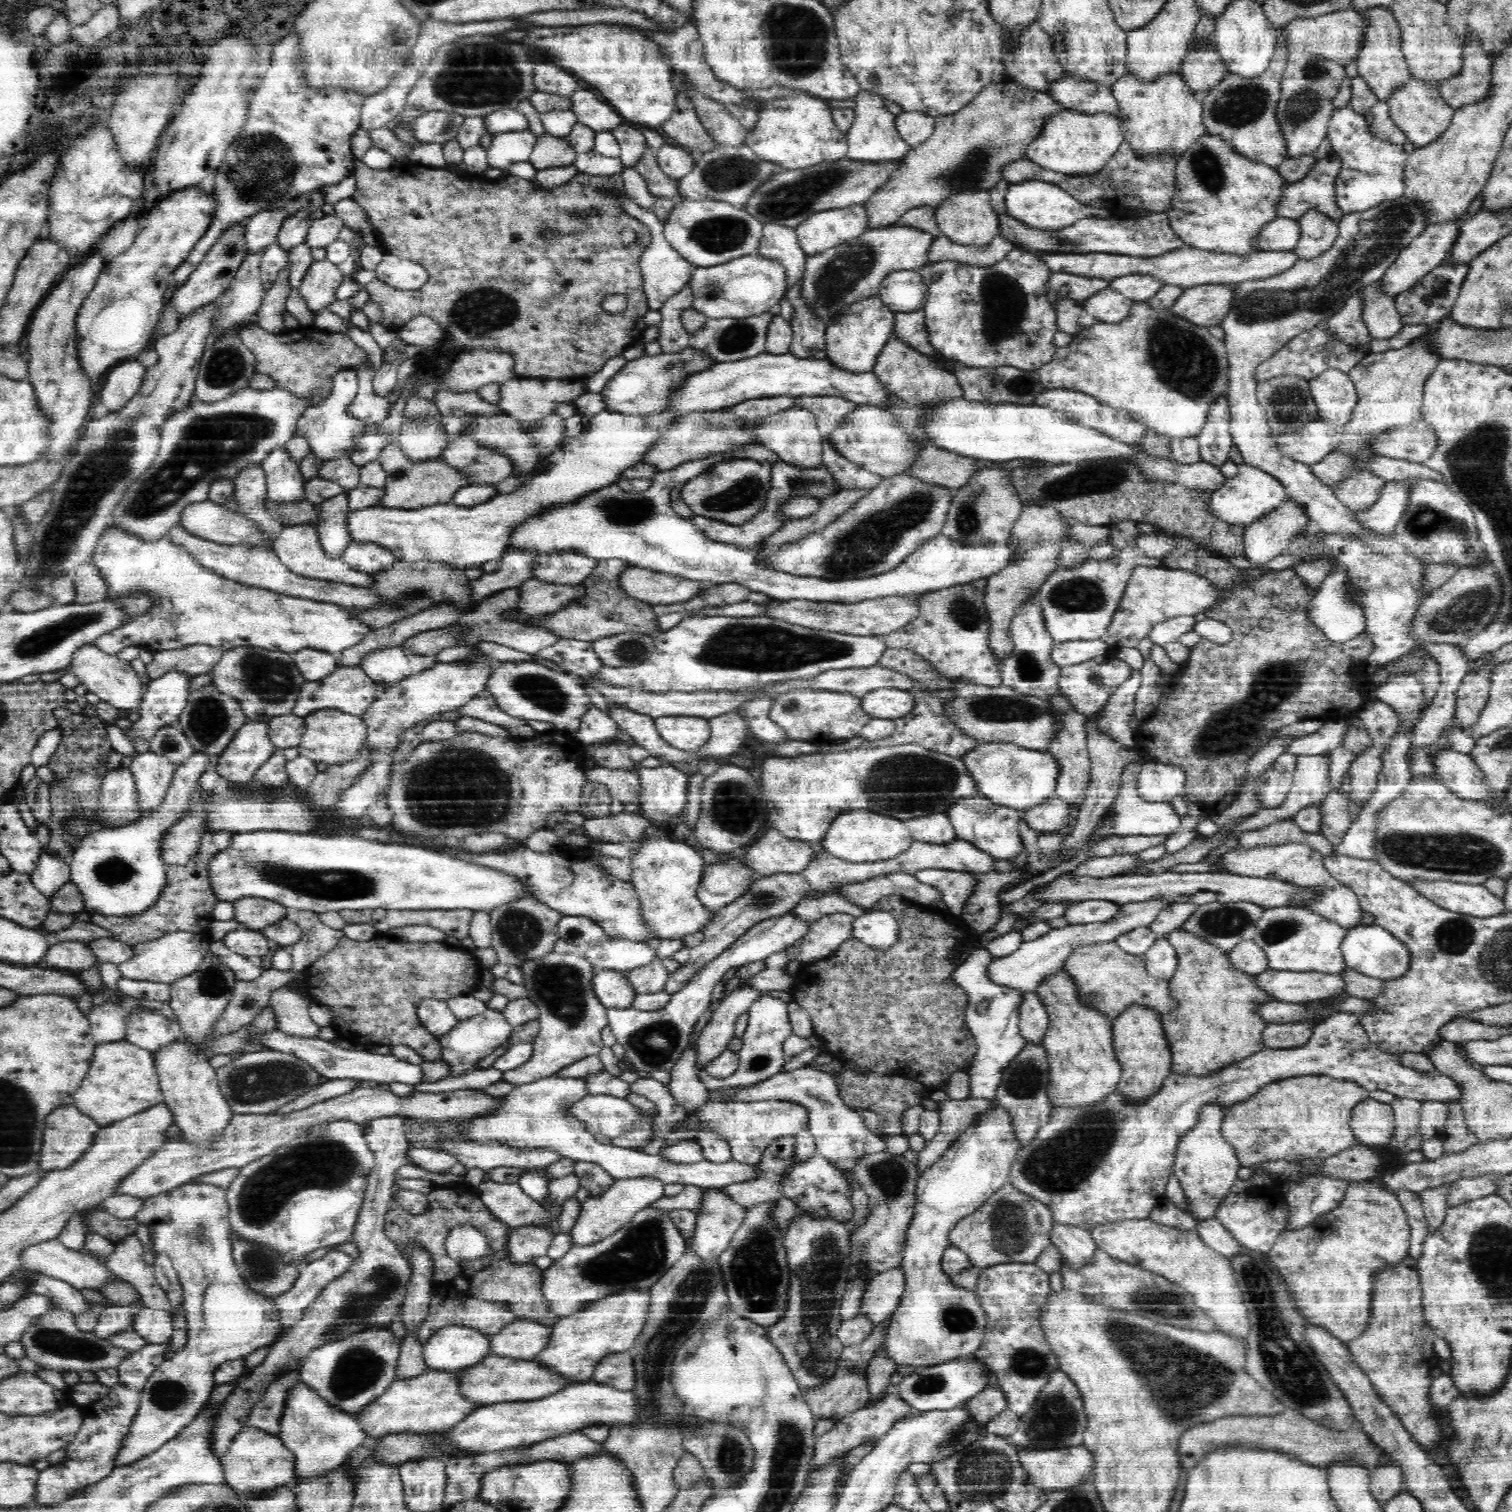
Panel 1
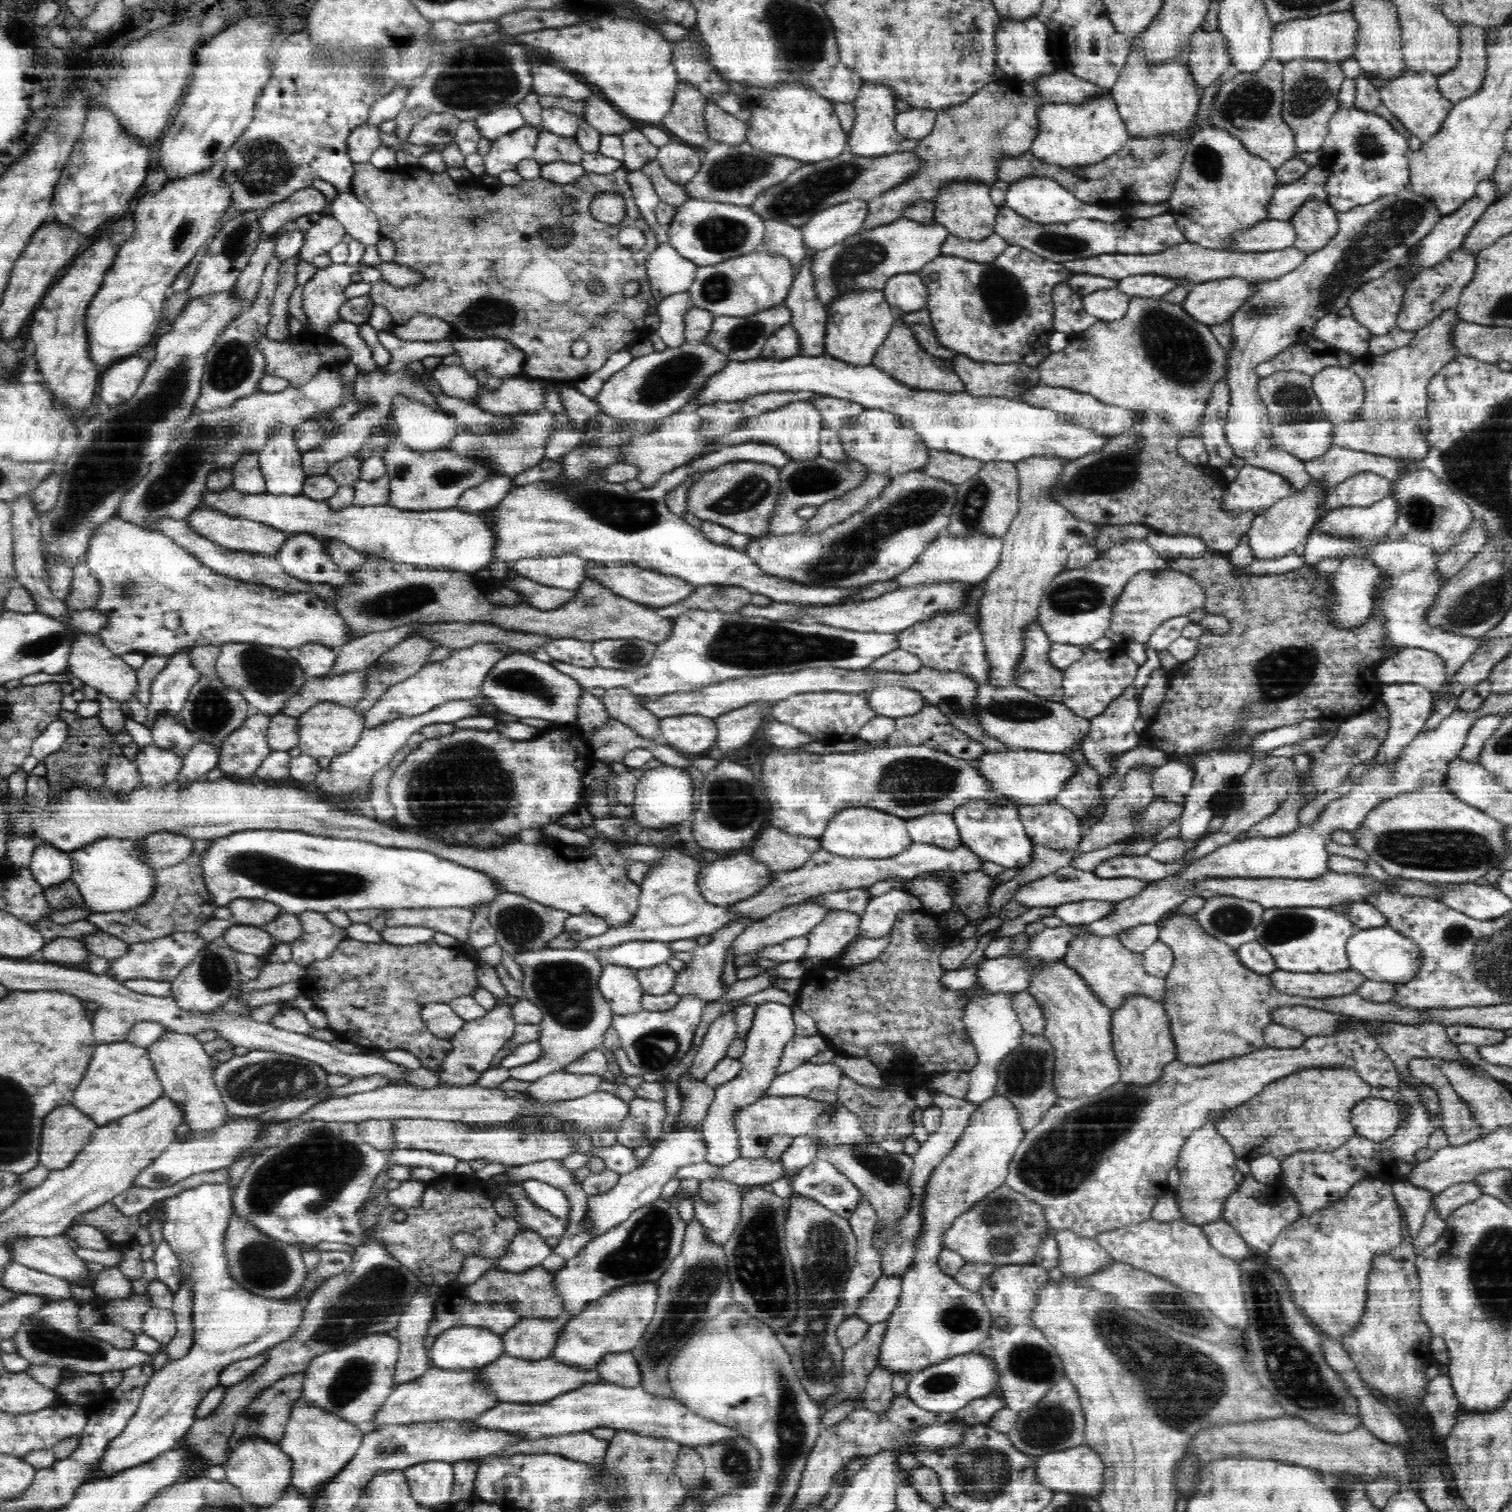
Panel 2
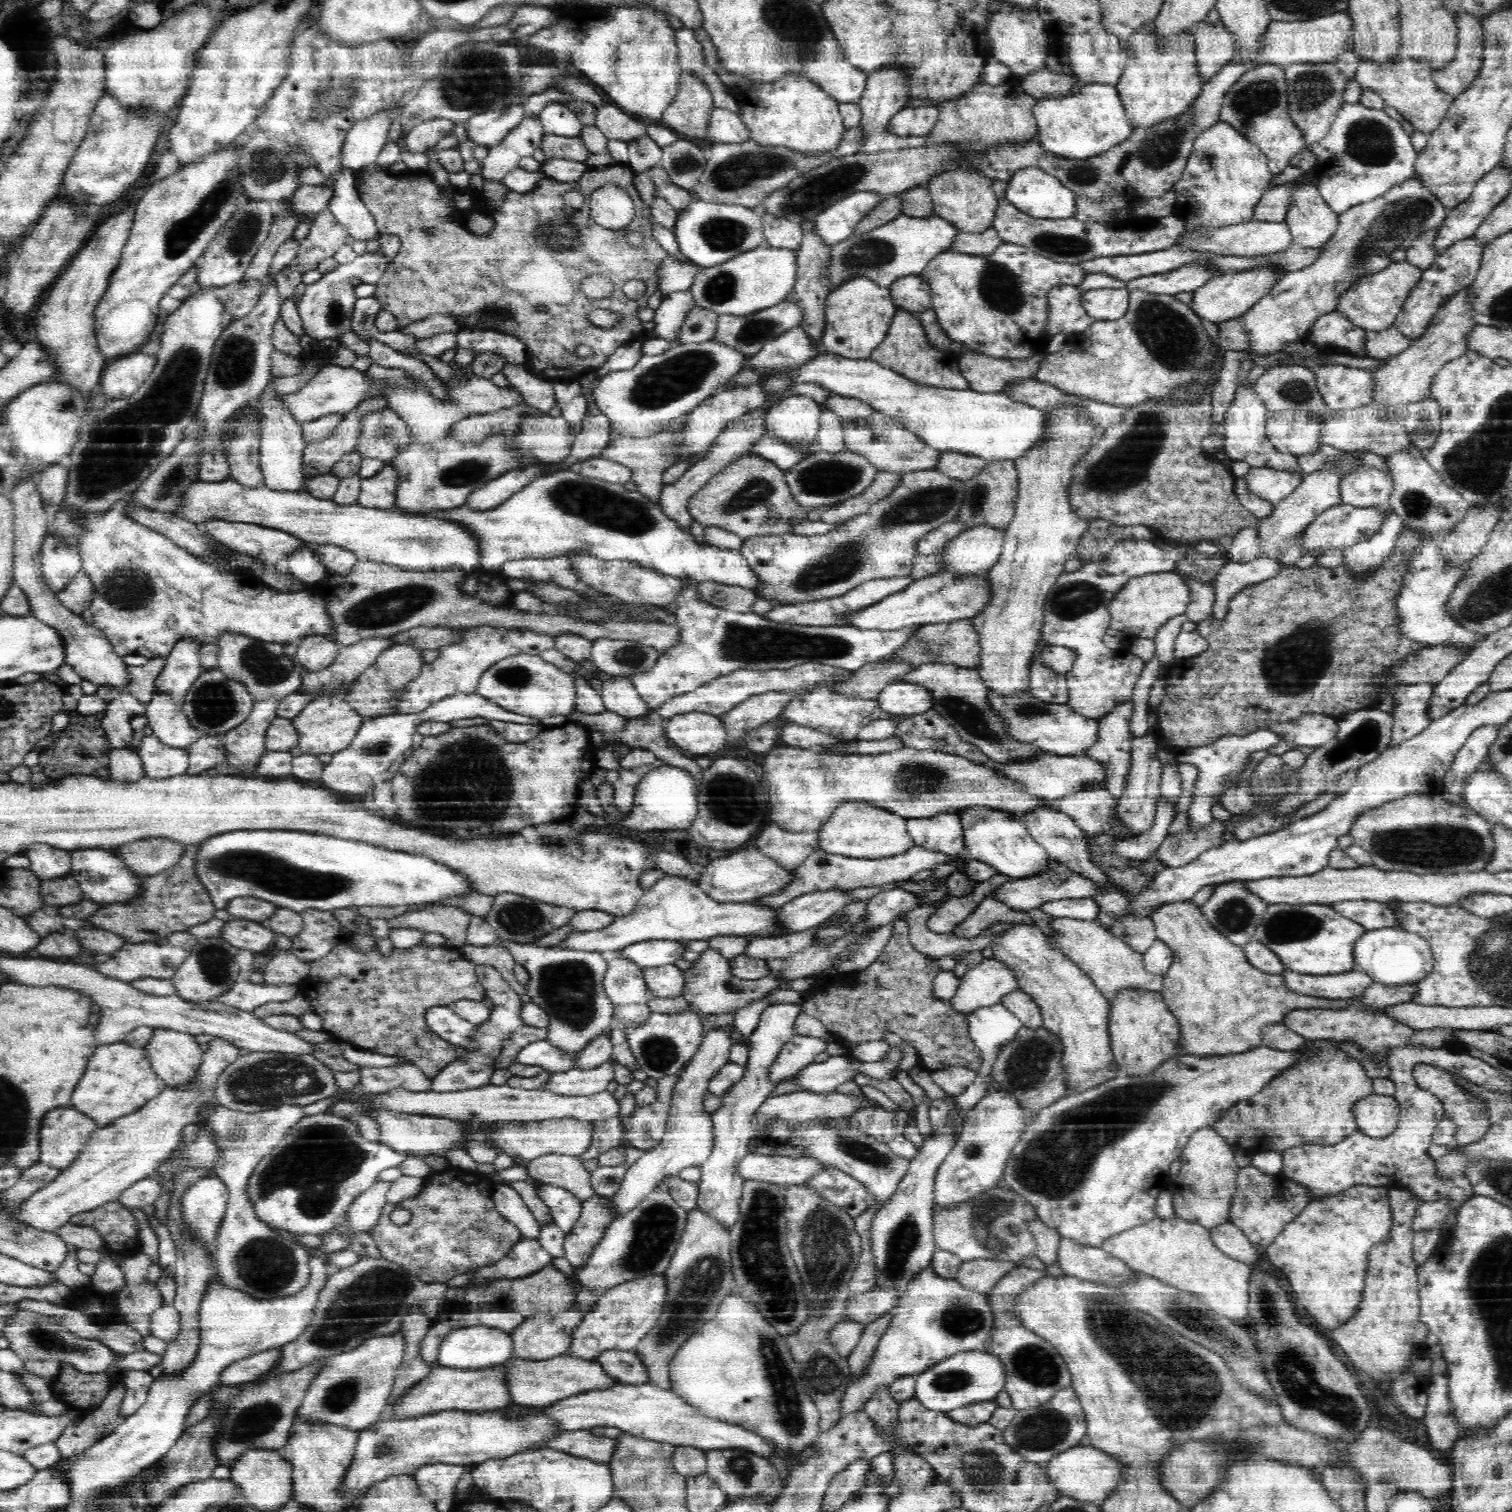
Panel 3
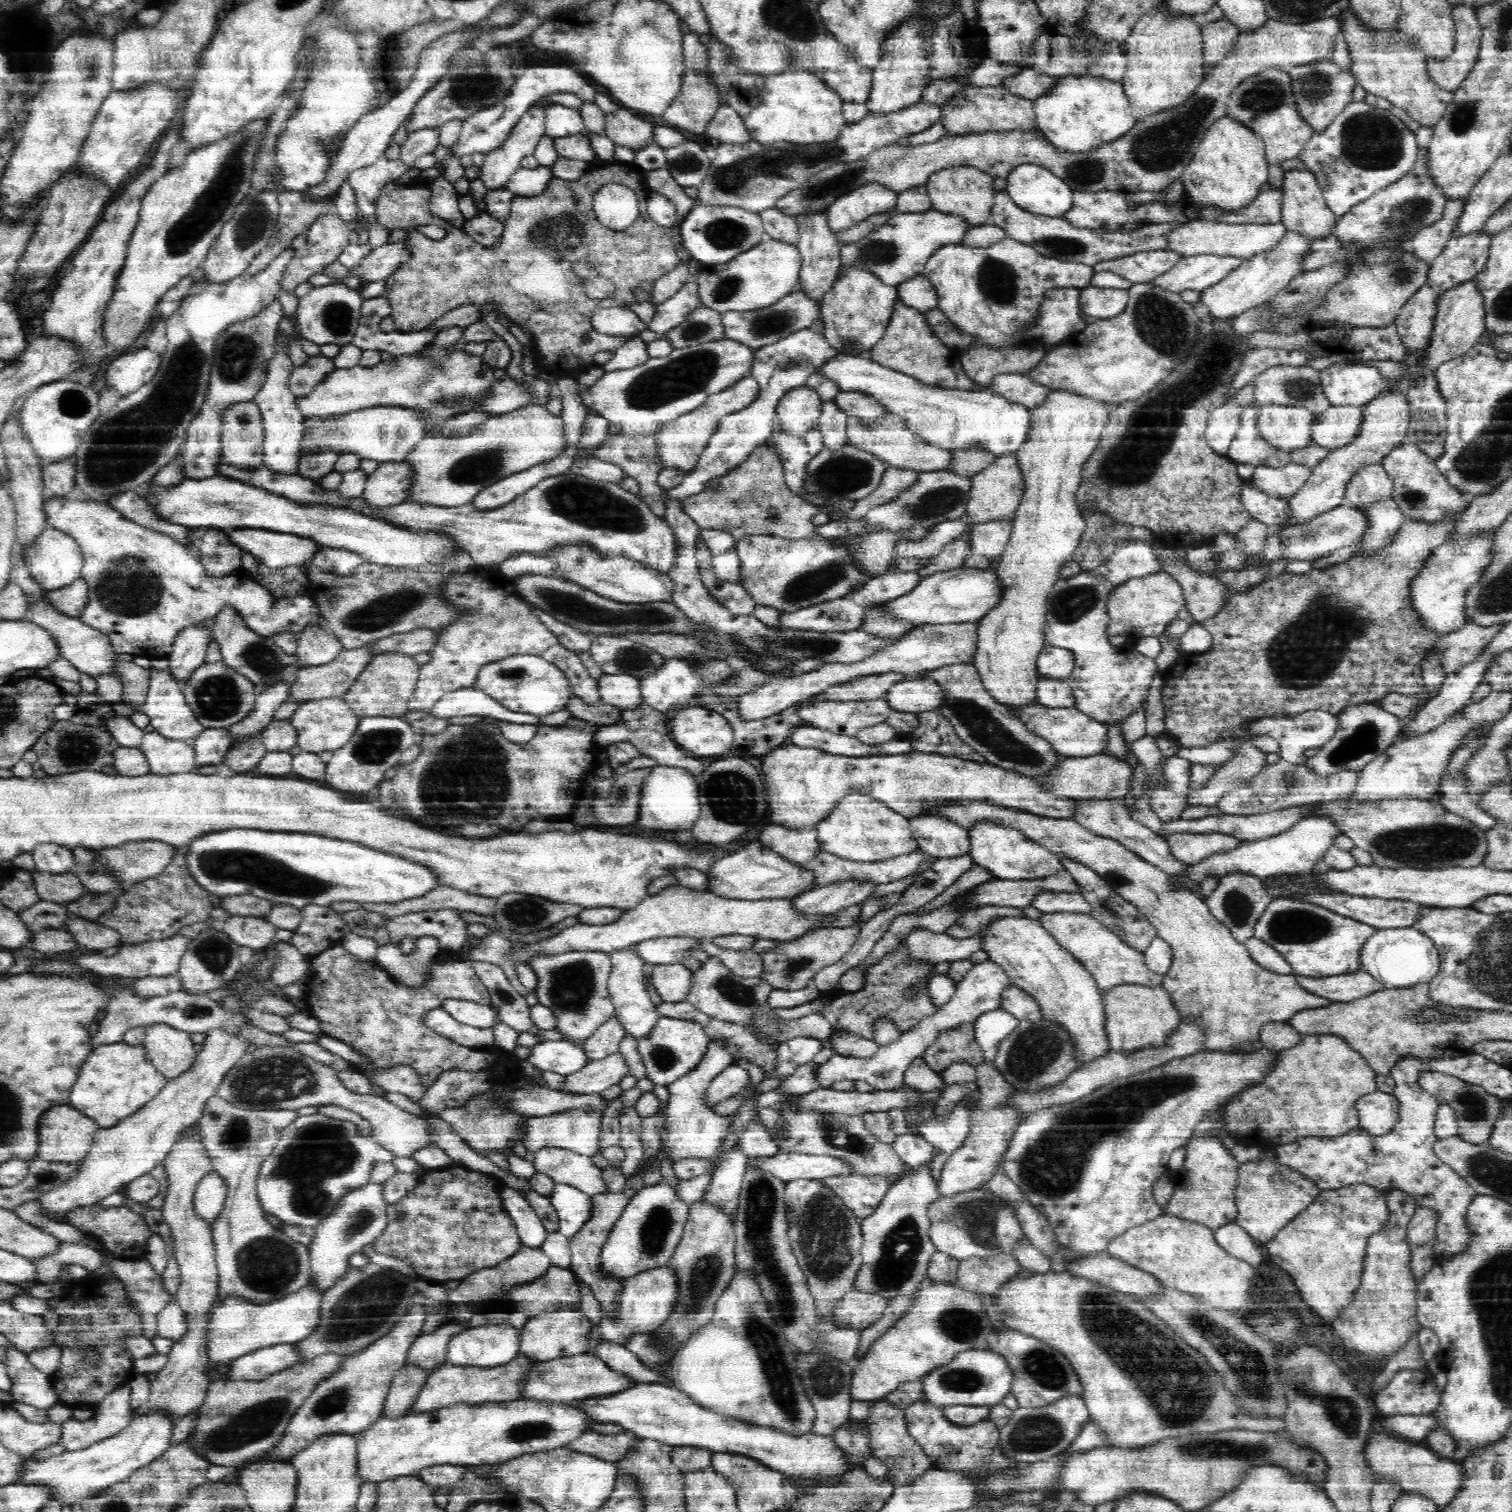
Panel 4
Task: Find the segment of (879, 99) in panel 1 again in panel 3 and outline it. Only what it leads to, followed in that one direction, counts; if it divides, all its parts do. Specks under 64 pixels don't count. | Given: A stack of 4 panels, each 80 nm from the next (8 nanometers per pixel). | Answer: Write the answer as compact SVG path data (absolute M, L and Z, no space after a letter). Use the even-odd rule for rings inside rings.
M888 64L885 70L873 72L867 80L867 89L863 92L863 98L859 101L860 108L863 108L863 117L860 125L866 131L866 144L862 152L876 152L880 150L894 150L906 148L918 148L926 144L929 134L922 136L896 136L885 130L885 126L894 114L902 110L910 100L910 87L906 79L907 70L903 64Z

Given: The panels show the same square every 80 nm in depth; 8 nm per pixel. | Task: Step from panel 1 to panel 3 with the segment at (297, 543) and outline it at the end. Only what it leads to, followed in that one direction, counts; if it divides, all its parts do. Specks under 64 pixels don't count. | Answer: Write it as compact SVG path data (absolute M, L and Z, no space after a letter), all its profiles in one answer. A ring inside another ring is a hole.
M310 546L296 553L287 561L279 562L274 568L280 572L288 573L299 579L305 586L321 582L330 572L320 563L318 554Z

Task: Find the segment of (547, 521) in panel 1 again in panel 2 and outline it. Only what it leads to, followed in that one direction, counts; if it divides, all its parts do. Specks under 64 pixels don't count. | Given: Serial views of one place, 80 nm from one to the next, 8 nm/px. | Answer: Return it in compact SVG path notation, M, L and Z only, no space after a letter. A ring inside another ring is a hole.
M754 440L732 446L723 446L718 451L706 453L691 463L683 464L667 472L656 481L651 489L643 488L636 492L630 492L623 483L611 483L604 478L596 480L596 482L591 480L567 482L567 479L555 478L554 480L533 482L523 487L512 488L498 506L490 509L489 514L483 516L490 532L494 538L497 538L493 562L500 560L508 563L524 558L574 554L586 561L597 561L598 563L635 564L663 575L680 578L695 588L708 584L740 586L751 594L766 596L772 602L836 605L836 603L860 595L863 586L854 586L848 590L825 589L822 586L801 586L798 582L781 581L781 578L769 577L748 557L748 554L733 549L732 546L716 545L714 542L708 541L701 530L696 526L690 526L684 518L677 517L668 509L665 498L673 487L680 486L686 478L690 478L694 474L704 474L713 471L722 464L738 460L766 463L775 467L783 467L788 461L792 461L779 448ZM940 534L920 554L915 565L904 570L899 577L888 580L896 589L919 586L924 583L980 583L986 581L989 574L996 570L1003 556L1003 538L996 536L968 535L956 537Z

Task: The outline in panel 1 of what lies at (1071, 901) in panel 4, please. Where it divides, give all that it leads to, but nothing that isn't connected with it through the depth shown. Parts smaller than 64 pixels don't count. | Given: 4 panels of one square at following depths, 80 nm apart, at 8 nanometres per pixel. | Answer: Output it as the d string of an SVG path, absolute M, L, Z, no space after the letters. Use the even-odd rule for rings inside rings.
M1085 900L1065 908L1063 917L1070 925L1084 925L1098 922L1108 922L1116 918L1120 905L1105 900Z

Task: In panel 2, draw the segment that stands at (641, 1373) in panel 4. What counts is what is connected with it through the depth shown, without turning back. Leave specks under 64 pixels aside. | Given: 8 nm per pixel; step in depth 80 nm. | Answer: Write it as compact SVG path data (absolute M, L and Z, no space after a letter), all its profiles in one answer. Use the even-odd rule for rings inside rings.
M631 1351L605 1354L604 1358L598 1362L596 1369L604 1382L626 1387L641 1384L639 1363L636 1362Z

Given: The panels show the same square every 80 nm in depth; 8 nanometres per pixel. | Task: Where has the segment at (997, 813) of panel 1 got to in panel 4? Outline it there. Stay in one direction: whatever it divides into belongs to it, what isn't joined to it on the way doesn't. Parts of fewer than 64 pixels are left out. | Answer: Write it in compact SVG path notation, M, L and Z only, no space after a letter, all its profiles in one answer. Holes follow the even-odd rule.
M978 821L967 830L971 841L970 856L974 863L992 871L995 878L1004 880L1032 880L1050 877L1064 871L1063 863L1044 845L1024 836L1018 829L996 825L990 821Z

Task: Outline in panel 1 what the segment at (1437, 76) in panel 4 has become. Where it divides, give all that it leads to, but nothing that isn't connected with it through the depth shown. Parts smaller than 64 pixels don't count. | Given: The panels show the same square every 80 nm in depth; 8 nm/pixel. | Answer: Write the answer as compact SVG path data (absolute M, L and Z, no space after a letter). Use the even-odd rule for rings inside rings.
M1466 39L1460 72L1452 78L1442 80L1440 84L1442 99L1455 110L1465 104L1482 100L1491 88L1492 66L1493 60L1484 52L1481 40Z

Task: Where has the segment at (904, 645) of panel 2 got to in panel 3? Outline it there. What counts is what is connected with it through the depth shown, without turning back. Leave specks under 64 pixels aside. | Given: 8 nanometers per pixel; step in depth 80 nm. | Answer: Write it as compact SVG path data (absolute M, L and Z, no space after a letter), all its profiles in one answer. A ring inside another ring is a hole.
M971 620L919 625L912 637L926 639L928 647L939 652L937 664L978 670L981 647L977 640L976 627Z

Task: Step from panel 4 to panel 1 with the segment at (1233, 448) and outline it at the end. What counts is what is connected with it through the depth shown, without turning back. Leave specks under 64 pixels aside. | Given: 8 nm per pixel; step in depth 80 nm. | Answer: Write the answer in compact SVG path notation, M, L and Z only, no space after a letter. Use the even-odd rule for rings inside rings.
M1403 196L1377 203L1368 210L1345 213L1340 218L1336 240L1324 254L1316 258L1298 259L1294 266L1274 276L1236 284L1236 300L1228 316L1219 324L1224 331L1222 341L1226 345L1228 357L1226 397L1230 407L1229 436L1244 463L1261 468L1278 478L1286 487L1288 498L1306 505L1311 522L1308 532L1351 536L1367 544L1385 538L1361 526L1355 513L1338 500L1332 487L1328 487L1312 473L1309 465L1284 457L1278 452L1276 435L1272 434L1267 423L1267 411L1256 398L1256 367L1300 333L1322 325L1322 322L1340 312L1352 293L1380 281L1398 254L1427 228L1429 213L1423 210L1420 202Z

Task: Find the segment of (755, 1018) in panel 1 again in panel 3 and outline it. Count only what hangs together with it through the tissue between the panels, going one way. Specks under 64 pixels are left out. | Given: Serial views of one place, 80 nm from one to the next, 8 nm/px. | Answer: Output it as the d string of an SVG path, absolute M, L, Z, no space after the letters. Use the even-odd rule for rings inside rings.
M770 1004L752 1032L748 1049L748 1064L744 1067L744 1078L731 1086L730 1092L721 1097L721 1105L711 1112L714 1122L715 1145L711 1156L701 1164L701 1177L697 1186L698 1194L695 1207L714 1215L723 1226L730 1231L731 1226L739 1218L739 1206L743 1193L744 1180L736 1172L737 1164L750 1150L750 1142L755 1136L753 1114L759 1106L772 1094L776 1084L769 1078L772 1064L778 1059L782 1048L795 1036L793 1023L798 1015L804 1012L798 1004Z

